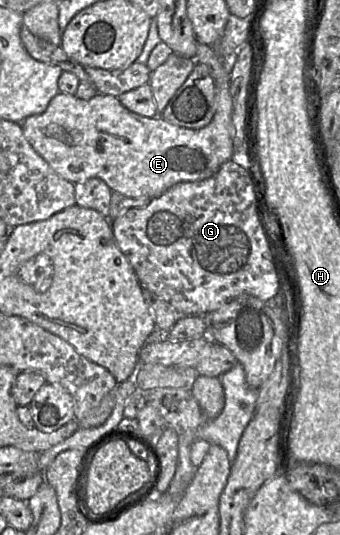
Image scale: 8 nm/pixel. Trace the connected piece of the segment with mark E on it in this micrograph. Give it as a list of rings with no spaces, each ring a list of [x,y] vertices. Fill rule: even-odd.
[[[215,82],[215,114],[212,121],[201,129],[189,129],[172,124],[162,116],[144,117],[127,109],[118,97],[97,94],[84,100],[60,91],[45,112],[26,118],[22,123],[24,137],[34,150],[64,179],[72,183],[99,178],[113,192],[131,198],[157,198],[180,182],[195,182],[213,176],[234,153],[230,136],[232,99],[229,82]]]

